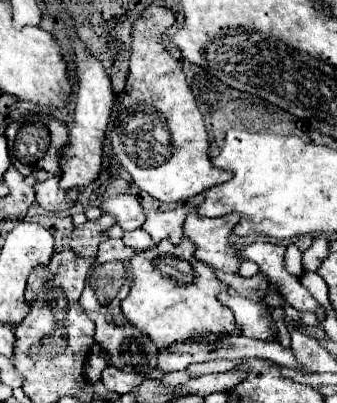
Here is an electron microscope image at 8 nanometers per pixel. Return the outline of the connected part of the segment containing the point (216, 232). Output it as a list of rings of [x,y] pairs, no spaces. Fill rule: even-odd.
[[[193,210],[185,220],[185,234],[197,246],[195,256],[227,274],[239,274],[241,258],[233,246],[231,230],[241,220],[237,214],[227,214],[221,218],[199,218]]]

